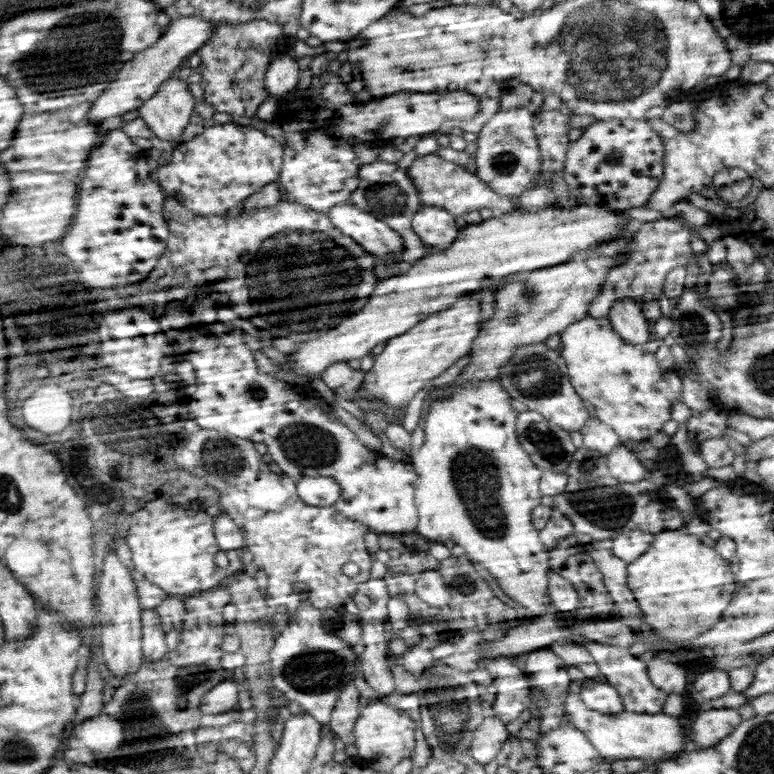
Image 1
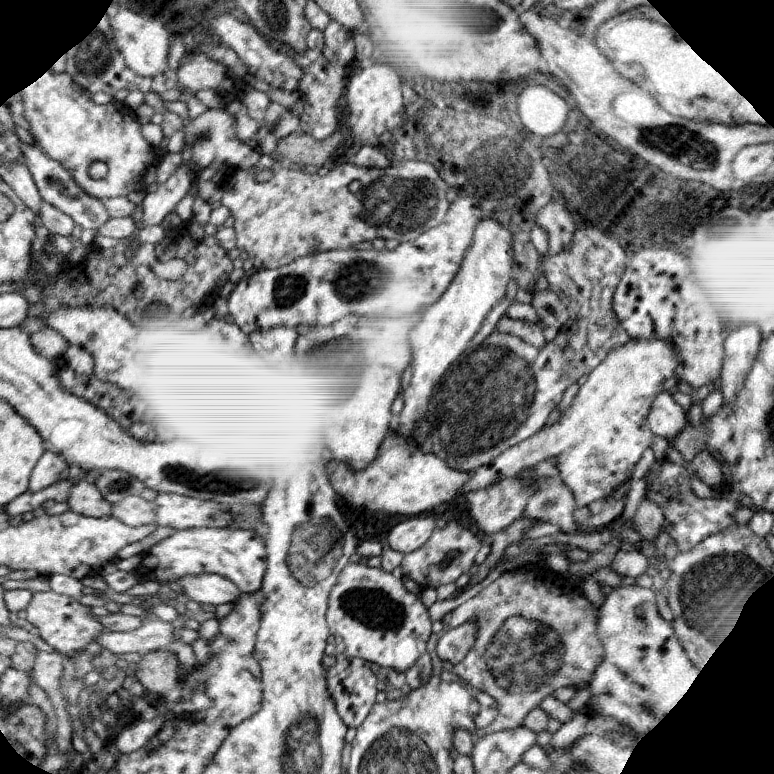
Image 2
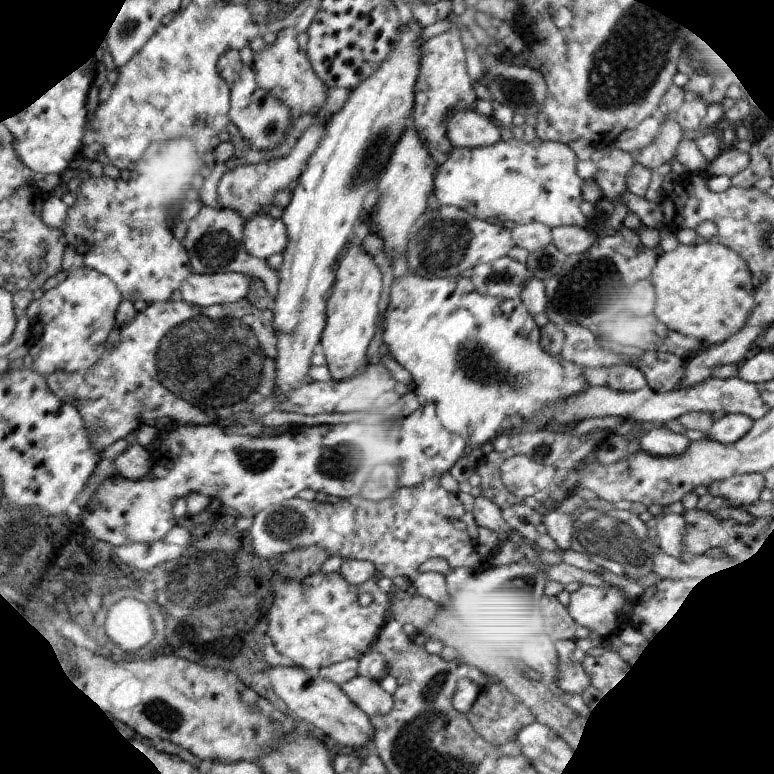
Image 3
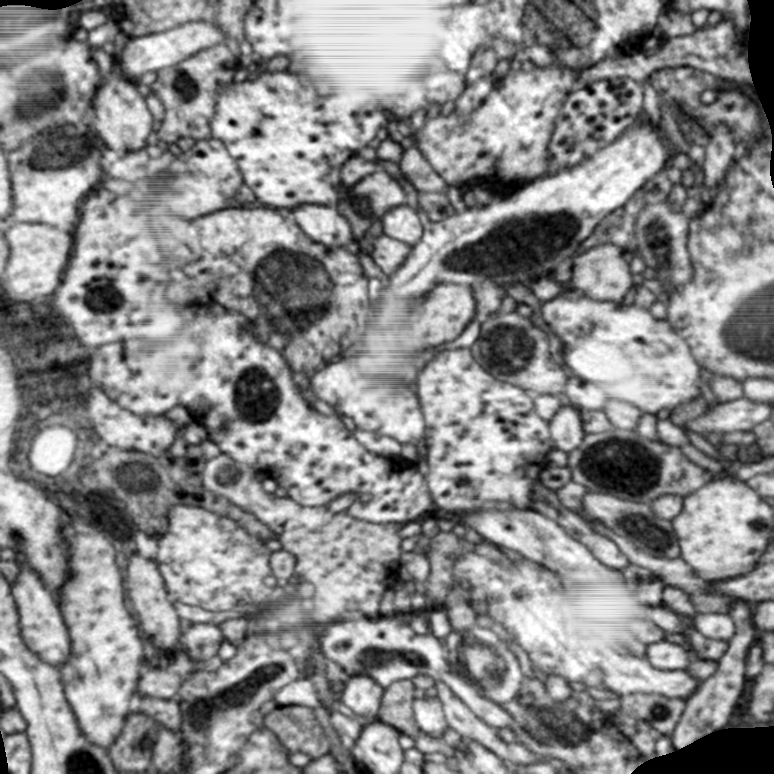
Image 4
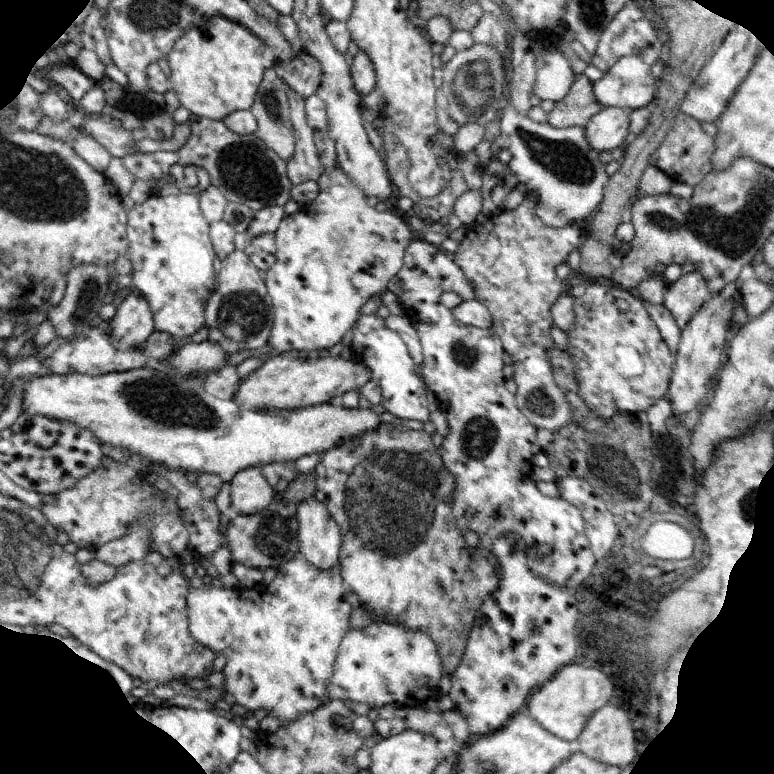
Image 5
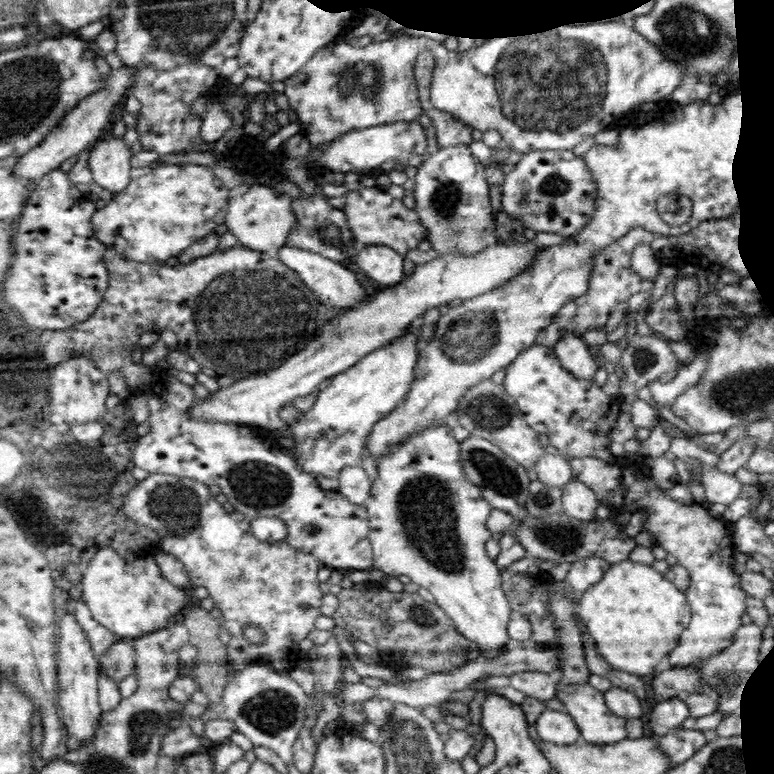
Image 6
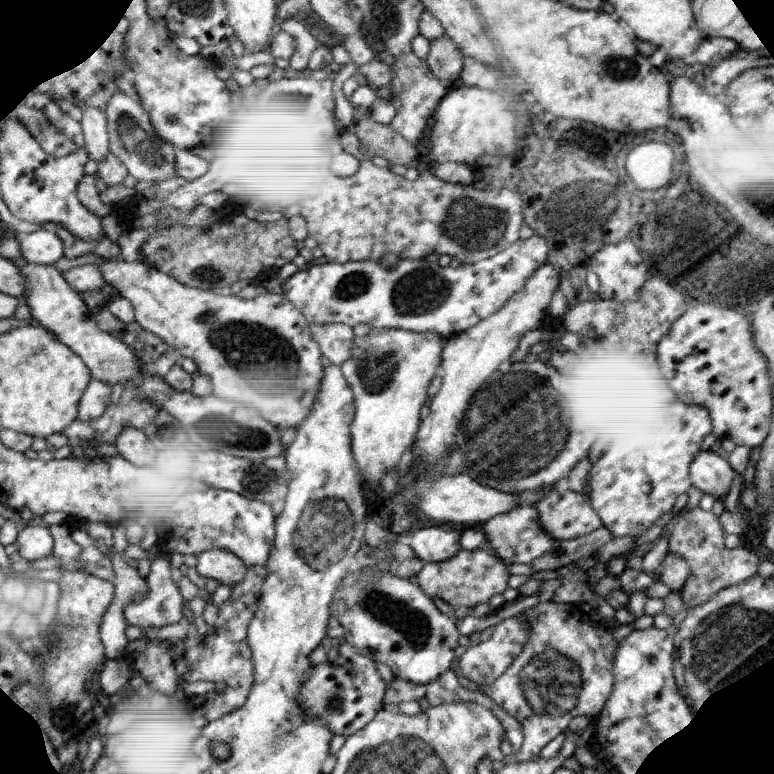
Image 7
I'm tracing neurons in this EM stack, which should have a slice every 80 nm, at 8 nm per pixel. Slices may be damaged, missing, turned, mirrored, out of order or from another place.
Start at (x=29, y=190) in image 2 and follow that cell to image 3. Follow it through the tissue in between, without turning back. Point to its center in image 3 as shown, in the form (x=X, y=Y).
(x=671, y=528)

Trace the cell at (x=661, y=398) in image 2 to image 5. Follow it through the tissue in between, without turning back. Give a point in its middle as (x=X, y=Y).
(x=404, y=761)

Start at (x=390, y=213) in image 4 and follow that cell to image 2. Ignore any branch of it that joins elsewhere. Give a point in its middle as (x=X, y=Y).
(x=407, y=536)

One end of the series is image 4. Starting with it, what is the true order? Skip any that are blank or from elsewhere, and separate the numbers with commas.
4, 5, 3, 1, 6, 7, 2

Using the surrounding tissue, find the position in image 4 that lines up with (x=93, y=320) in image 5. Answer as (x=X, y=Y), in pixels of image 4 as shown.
(x=644, y=252)

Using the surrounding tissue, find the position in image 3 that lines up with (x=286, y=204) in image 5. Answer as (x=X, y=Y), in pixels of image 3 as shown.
(x=541, y=314)

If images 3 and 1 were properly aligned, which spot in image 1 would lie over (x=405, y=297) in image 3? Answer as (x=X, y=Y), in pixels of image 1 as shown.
(x=476, y=377)

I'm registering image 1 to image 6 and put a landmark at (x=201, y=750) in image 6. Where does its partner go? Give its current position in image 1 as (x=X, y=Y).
(x=240, y=709)

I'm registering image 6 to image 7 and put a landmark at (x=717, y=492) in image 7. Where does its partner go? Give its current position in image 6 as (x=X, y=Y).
(x=117, y=155)

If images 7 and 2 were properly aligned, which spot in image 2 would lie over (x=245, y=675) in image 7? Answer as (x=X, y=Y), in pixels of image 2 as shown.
(x=258, y=688)

